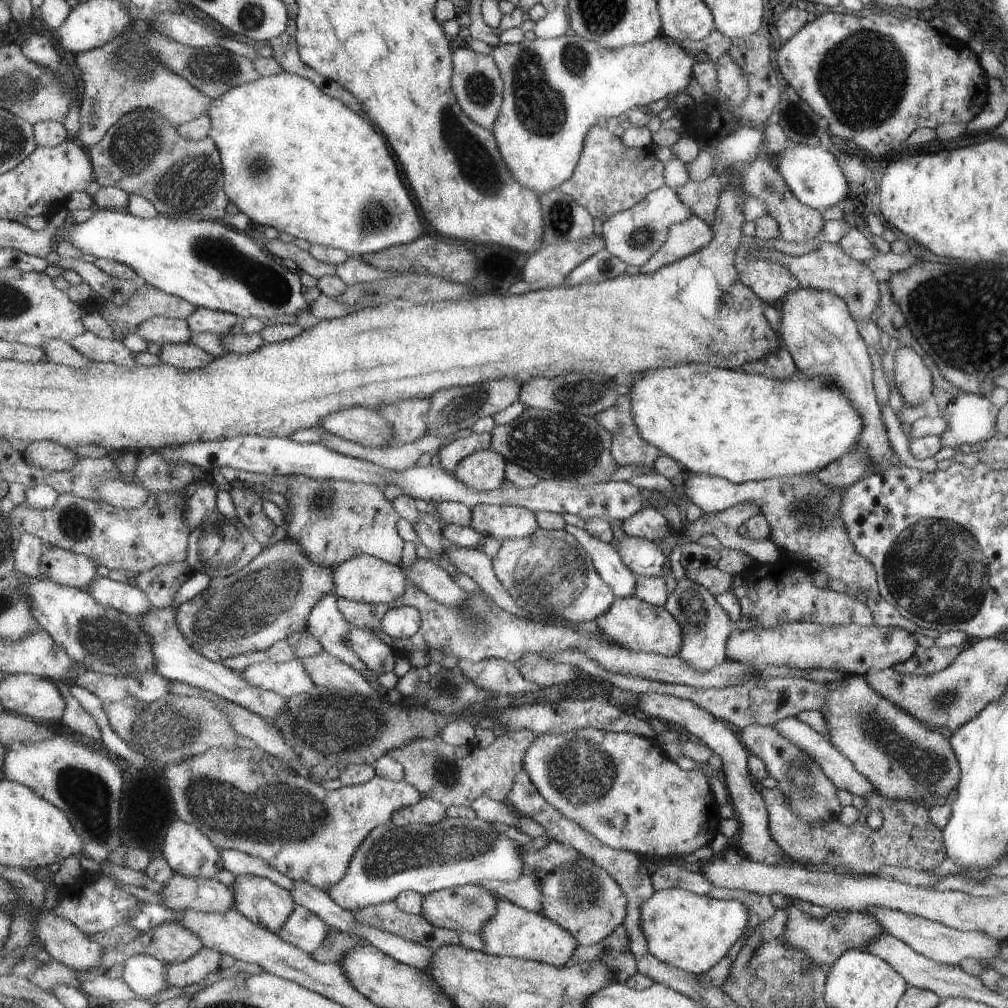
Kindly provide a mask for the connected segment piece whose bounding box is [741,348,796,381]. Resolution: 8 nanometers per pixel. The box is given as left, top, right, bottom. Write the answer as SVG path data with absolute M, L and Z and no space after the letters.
M781 348L765 357L763 361L746 363L745 366L741 366L741 369L752 375L784 381L796 372L796 365L788 350Z

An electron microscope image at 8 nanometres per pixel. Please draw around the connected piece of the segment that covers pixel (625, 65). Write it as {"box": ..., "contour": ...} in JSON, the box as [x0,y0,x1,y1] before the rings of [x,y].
{"box":[489,31,695,195],"contour":[[[570,31],[548,39],[523,39],[512,45],[500,42],[492,47],[489,55],[499,66],[500,77],[505,78],[505,106],[500,106],[501,118],[496,118],[491,128],[496,145],[513,178],[538,195],[557,188],[572,176],[584,138],[597,118],[607,120],[633,107],[645,108],[654,100],[683,90],[692,77],[692,66],[695,64],[691,55],[679,47],[677,42],[664,36],[644,42],[643,45],[607,49]]]}

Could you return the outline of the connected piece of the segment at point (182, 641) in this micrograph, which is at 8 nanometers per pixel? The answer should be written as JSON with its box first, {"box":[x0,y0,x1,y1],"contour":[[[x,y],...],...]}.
{"box":[139,571,288,720],"contour":[[[198,571],[181,586],[171,606],[164,609],[154,607],[150,613],[139,618],[140,623],[152,640],[156,671],[165,678],[185,682],[199,689],[209,690],[215,693],[216,698],[223,697],[225,700],[244,706],[266,719],[275,720],[287,706],[288,698],[255,686],[238,671],[228,669],[223,662],[211,662],[189,642],[189,639],[181,632],[177,624],[176,616],[180,606],[189,599],[195,598],[200,592],[209,589],[210,582],[211,577],[208,574]]]}

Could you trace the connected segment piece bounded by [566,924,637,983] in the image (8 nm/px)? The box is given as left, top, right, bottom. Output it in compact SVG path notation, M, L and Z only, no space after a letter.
M622 924L595 945L577 945L566 966L572 967L591 961L606 964L612 970L615 983L624 983L637 972L636 957L630 946L630 934L626 933Z

